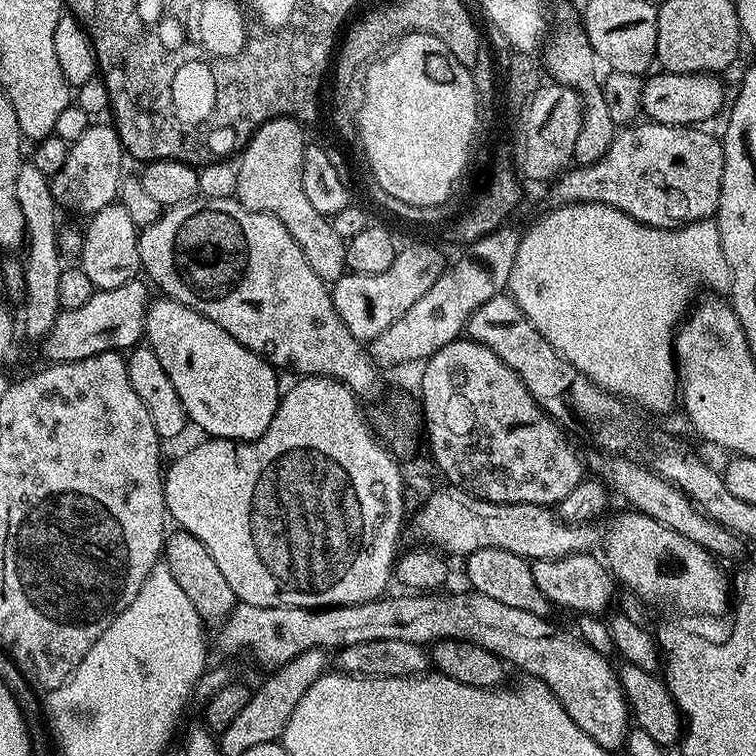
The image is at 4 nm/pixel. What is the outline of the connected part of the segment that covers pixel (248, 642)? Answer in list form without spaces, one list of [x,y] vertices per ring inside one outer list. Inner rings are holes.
[[[463,590],[464,592],[456,592],[453,596],[440,596],[444,594],[400,594],[404,596],[392,596],[393,594],[385,594],[371,600],[370,602],[362,602],[361,604],[337,604],[331,608],[283,608],[282,606],[250,606],[249,604],[237,603],[232,609],[232,613],[227,620],[223,621],[215,629],[216,644],[224,652],[252,652],[252,656],[261,664],[262,667],[268,668],[264,670],[275,670],[282,667],[286,662],[290,662],[290,658],[298,658],[298,654],[302,654],[306,650],[314,650],[315,648],[323,648],[325,650],[339,650],[346,646],[358,646],[358,642],[378,642],[378,638],[391,638],[400,640],[401,642],[414,642],[431,646],[438,640],[469,640],[478,646],[482,646],[486,650],[490,650],[496,656],[504,661],[505,665],[521,668],[527,677],[535,678],[544,683],[554,695],[558,698],[558,702],[566,710],[566,714],[570,714],[570,718],[574,718],[577,729],[584,732],[590,738],[594,738],[594,742],[598,742],[598,746],[615,750],[615,748],[623,749],[627,738],[628,729],[630,727],[630,709],[628,699],[624,697],[624,691],[620,685],[620,678],[617,669],[612,668],[612,664],[607,655],[594,650],[586,641],[582,640],[579,635],[571,634],[564,628],[559,628],[556,624],[551,624],[551,619],[539,616],[538,614],[530,614],[530,610],[514,610],[514,606],[502,606],[502,602],[494,602],[494,598],[486,598],[486,594],[481,592],[473,592],[471,590]]]

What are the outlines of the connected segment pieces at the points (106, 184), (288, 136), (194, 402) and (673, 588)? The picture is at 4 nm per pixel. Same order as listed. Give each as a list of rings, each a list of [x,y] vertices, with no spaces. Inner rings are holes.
[[[105,122],[89,123],[82,138],[71,141],[66,154],[66,162],[62,162],[62,170],[51,177],[52,193],[57,205],[68,212],[77,212],[83,218],[91,217],[93,212],[102,210],[117,199],[120,191],[122,173],[125,171],[126,153],[120,144],[115,127]]]
[[[278,116],[256,129],[238,156],[235,199],[250,210],[269,212],[274,218],[278,218],[278,222],[282,222],[282,226],[290,230],[290,238],[298,242],[302,254],[306,254],[310,270],[314,270],[314,274],[318,274],[318,278],[326,282],[335,282],[346,272],[346,242],[334,231],[331,219],[318,214],[318,210],[314,210],[314,205],[306,199],[306,189],[302,187],[306,139],[304,140],[304,132],[300,128],[303,128],[301,121]]]
[[[159,299],[148,305],[144,336],[147,347],[158,354],[162,370],[170,374],[189,421],[217,440],[257,440],[280,404],[282,387],[277,369],[190,306]]]
[[[641,512],[625,513],[606,532],[606,564],[627,591],[638,594],[646,602],[659,596],[684,596],[694,611],[705,612],[708,616],[716,616],[727,608],[729,611],[730,576],[720,569],[721,561],[713,553]]]

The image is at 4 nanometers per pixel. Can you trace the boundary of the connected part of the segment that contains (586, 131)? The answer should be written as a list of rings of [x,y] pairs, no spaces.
[[[560,4],[556,8],[556,29],[551,29],[546,43],[543,45],[545,73],[549,72],[551,79],[557,84],[564,84],[574,89],[584,102],[584,117],[582,118],[582,130],[578,130],[578,142],[574,142],[573,161],[579,166],[590,166],[598,162],[606,150],[610,150],[610,142],[615,138],[618,125],[610,118],[606,98],[601,81],[596,80],[596,64],[598,57],[593,52],[590,42],[586,38],[578,12],[568,4]]]

